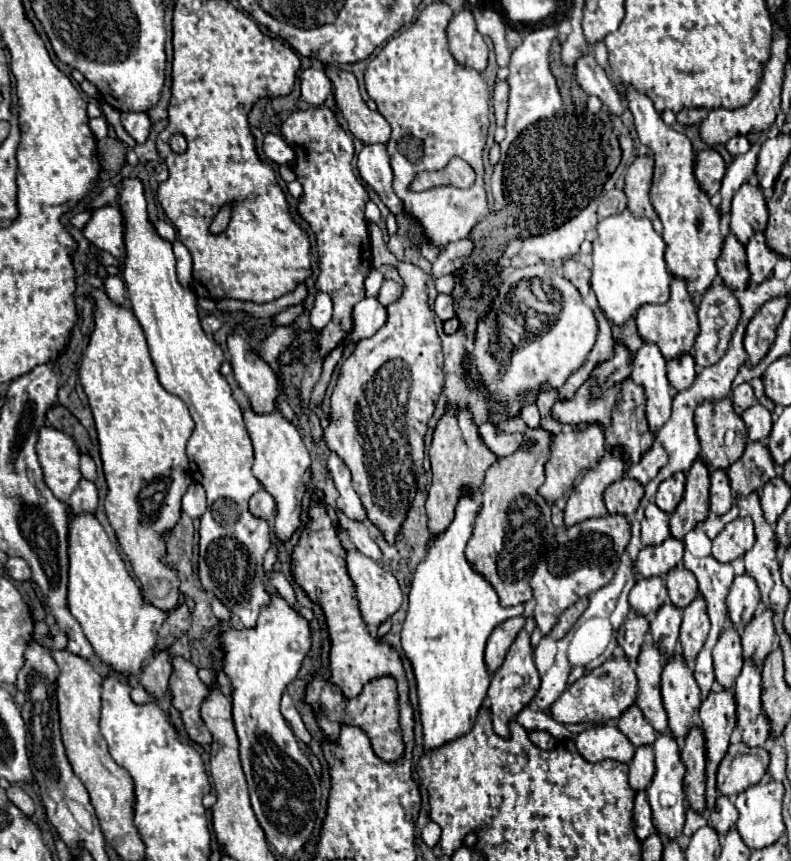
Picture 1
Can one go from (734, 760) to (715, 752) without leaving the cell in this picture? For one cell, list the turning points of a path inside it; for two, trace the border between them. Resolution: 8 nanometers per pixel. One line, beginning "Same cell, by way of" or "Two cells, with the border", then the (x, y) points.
Two cells, with the border (719, 795), (717, 791), (718, 766), (728, 753), (728, 748), (731, 744)

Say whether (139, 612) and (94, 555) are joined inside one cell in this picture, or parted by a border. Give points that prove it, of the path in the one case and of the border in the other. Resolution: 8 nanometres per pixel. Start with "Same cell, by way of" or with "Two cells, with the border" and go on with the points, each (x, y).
Same cell, by way of (135, 606)

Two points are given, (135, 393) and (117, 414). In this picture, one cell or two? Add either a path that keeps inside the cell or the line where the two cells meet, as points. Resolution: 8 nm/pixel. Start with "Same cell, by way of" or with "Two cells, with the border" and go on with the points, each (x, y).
Same cell, by way of (121, 408)

